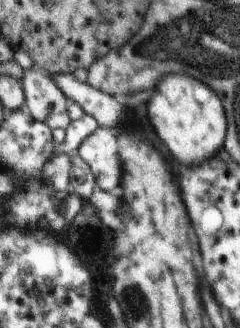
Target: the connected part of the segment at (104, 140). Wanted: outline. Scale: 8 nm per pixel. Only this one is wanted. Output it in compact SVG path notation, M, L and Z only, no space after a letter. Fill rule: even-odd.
M98 127L77 148L80 158L90 166L95 181L102 190L118 188L122 180L122 164L118 160L120 144L111 129Z

